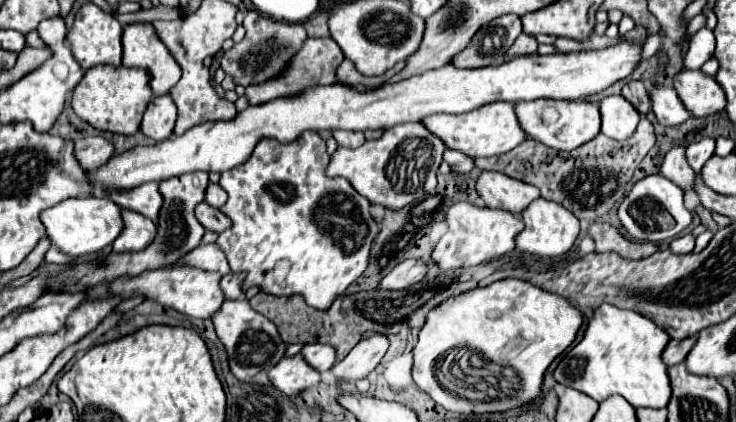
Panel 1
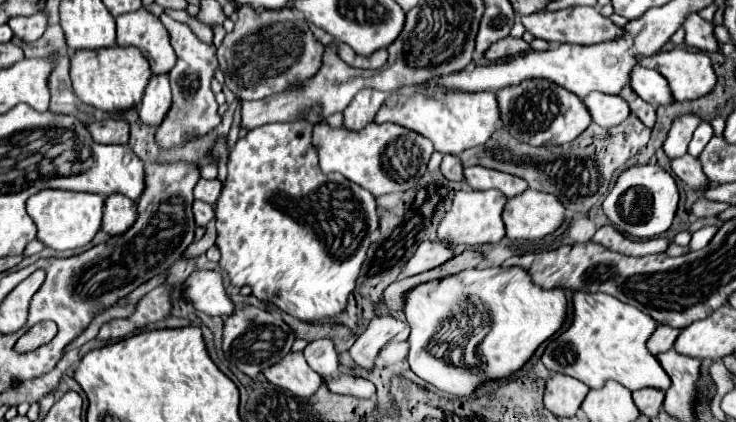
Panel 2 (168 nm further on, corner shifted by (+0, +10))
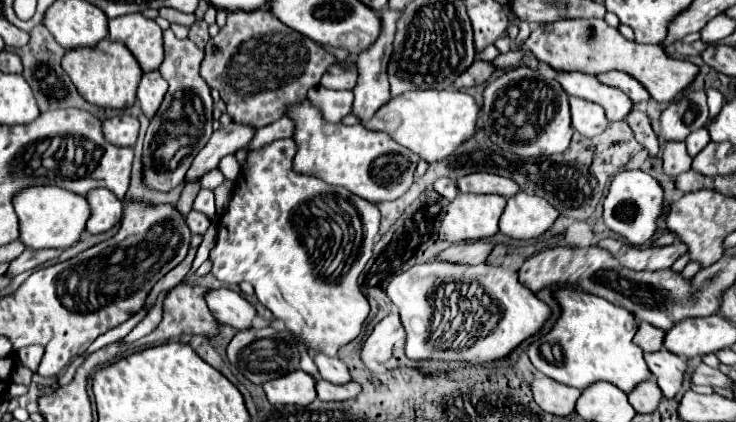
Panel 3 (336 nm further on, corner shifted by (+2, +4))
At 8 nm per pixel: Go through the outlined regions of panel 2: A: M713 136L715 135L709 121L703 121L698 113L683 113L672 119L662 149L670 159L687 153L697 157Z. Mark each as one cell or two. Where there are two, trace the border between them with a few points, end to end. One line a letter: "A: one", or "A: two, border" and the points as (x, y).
A: two, border (702, 120), (693, 131), (692, 137), (687, 144), (687, 152)

